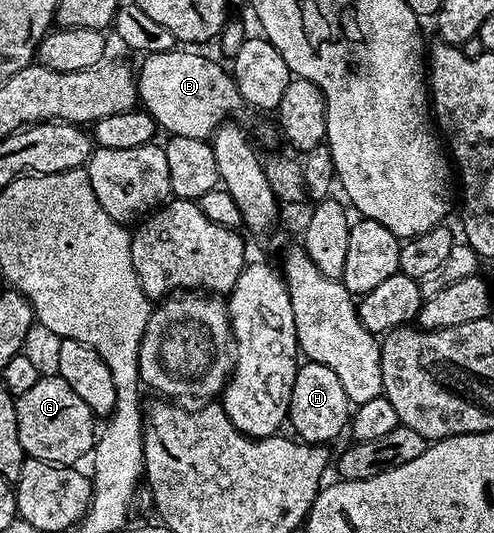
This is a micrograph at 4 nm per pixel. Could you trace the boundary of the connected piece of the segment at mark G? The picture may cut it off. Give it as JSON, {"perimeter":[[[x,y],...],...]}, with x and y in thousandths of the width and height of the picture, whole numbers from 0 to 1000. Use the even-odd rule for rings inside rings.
{"perimeter":[[[117,704],[103,705],[83,705],[81,715],[69,719],[61,734],[53,734],[53,741],[32,747],[36,824],[45,824],[45,839],[57,857],[73,857],[79,865],[103,865],[107,872],[146,876],[162,869],[154,865],[166,863],[168,857],[172,863],[184,852],[198,818],[198,790],[182,771],[182,764],[174,764],[174,756],[166,756],[162,743],[144,730],[142,719],[134,719],[134,711]]]}

